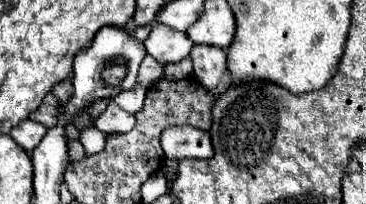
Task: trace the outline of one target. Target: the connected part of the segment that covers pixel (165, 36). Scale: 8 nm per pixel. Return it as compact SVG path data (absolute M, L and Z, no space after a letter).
M154 24L144 46L146 46L146 52L154 56L158 62L172 64L172 62L180 62L182 58L186 58L194 44L188 40L184 32L172 30L162 24Z

